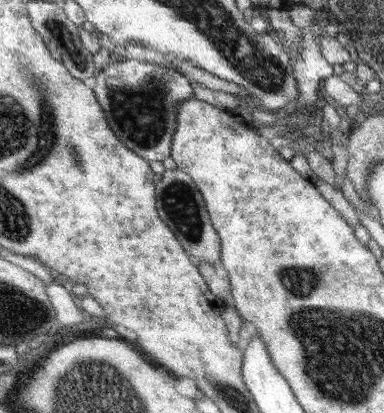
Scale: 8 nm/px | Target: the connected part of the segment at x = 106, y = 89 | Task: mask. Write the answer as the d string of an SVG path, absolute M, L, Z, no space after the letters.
M119 58L112 59L110 64L104 64L104 67L91 78L91 84L94 86L94 97L103 110L109 130L127 150L134 151L147 162L151 160L161 162L170 156L170 146L177 122L178 102L193 97L190 82L184 76L168 66L149 64L137 58L131 60Z

